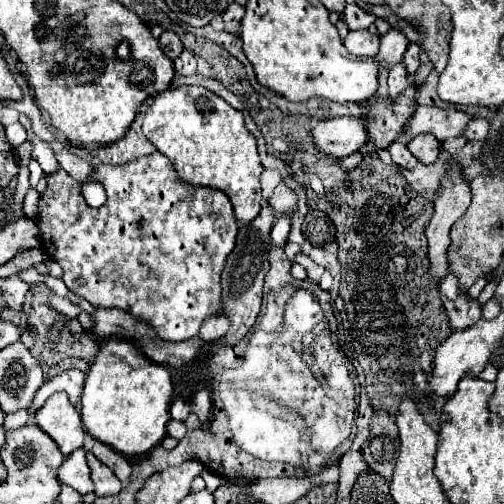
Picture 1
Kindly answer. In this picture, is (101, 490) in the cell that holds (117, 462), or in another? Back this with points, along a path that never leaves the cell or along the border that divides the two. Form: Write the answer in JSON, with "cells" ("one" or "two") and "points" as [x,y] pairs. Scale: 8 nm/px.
{"cells":"two","points":[[92,451],[94,456],[97,456],[108,468],[114,471],[123,487]]}

